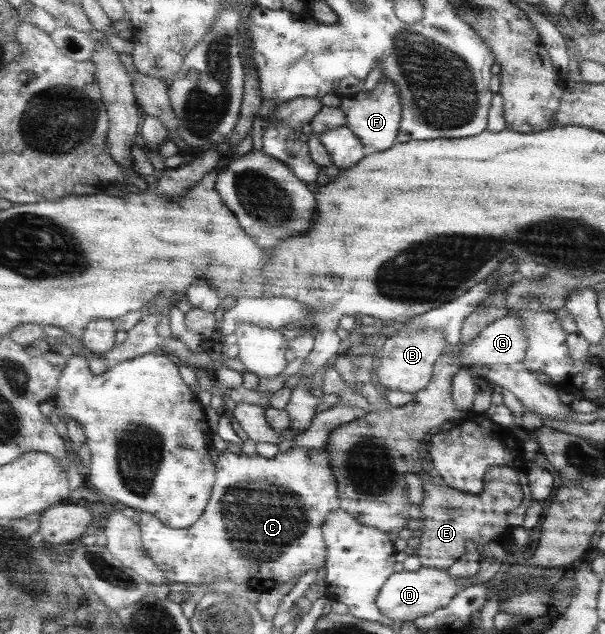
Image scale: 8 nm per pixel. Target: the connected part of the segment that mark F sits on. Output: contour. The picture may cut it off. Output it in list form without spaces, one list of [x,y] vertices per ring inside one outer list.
[[[381,77],[370,91],[351,91],[348,95],[340,95],[337,108],[344,112],[344,125],[361,141],[363,146],[373,146],[377,151],[387,150],[394,142],[399,130],[401,103],[399,93],[393,82]]]

